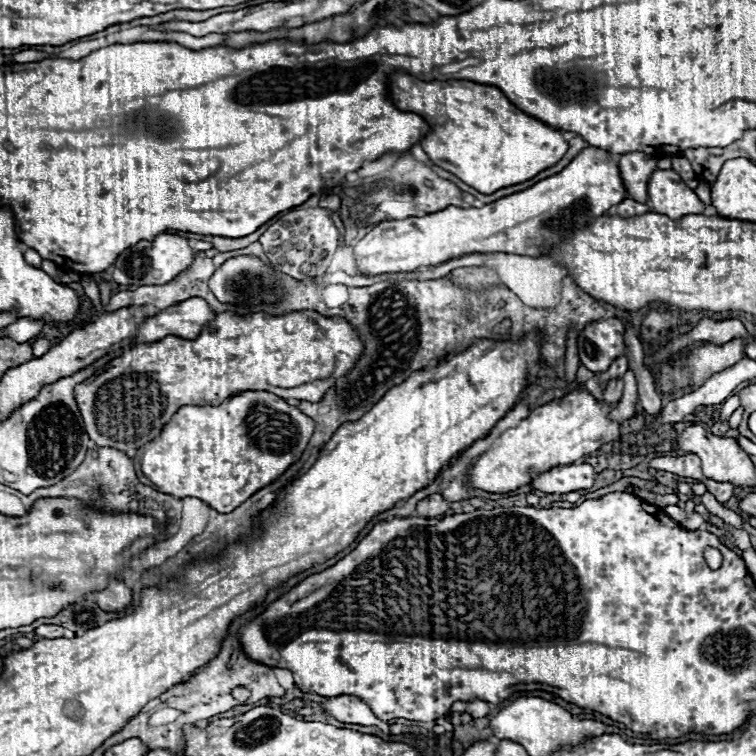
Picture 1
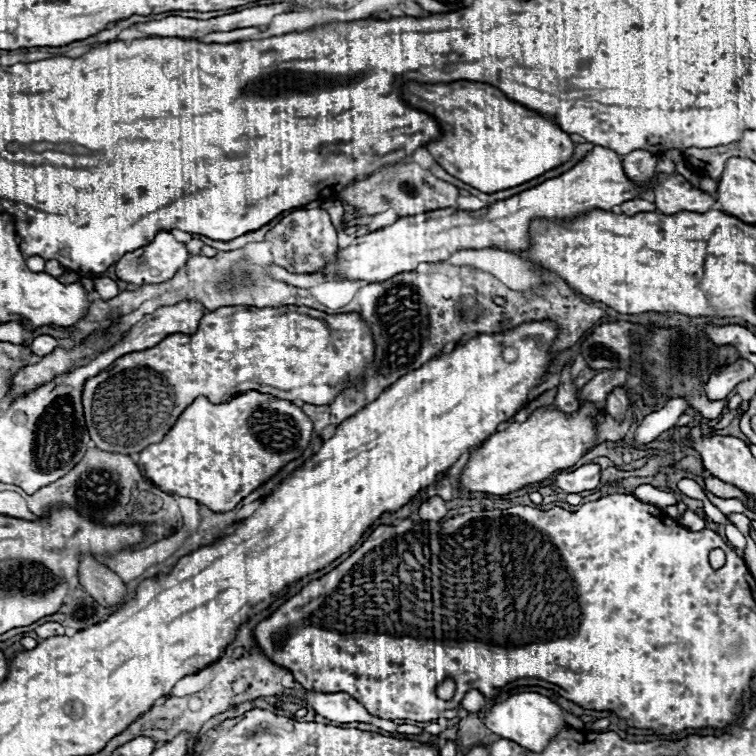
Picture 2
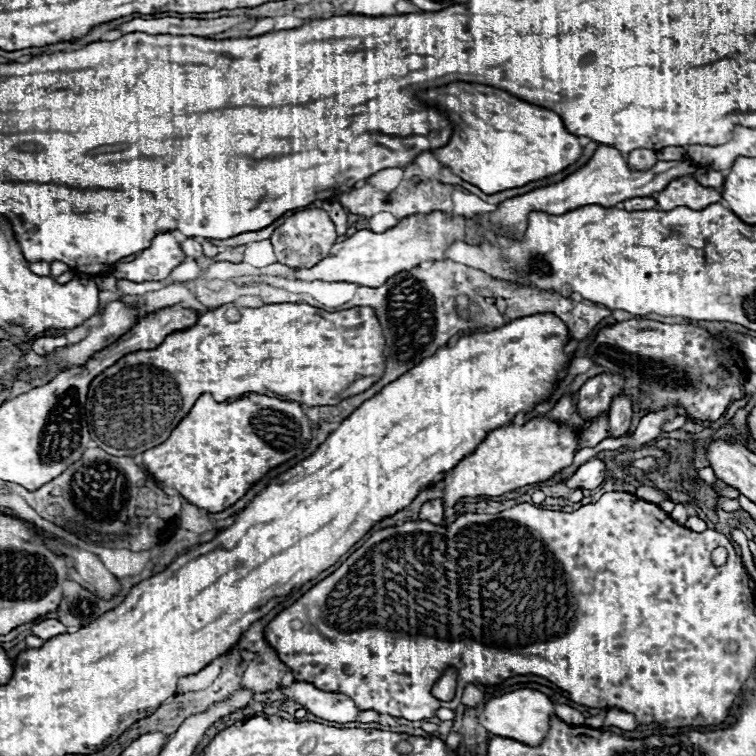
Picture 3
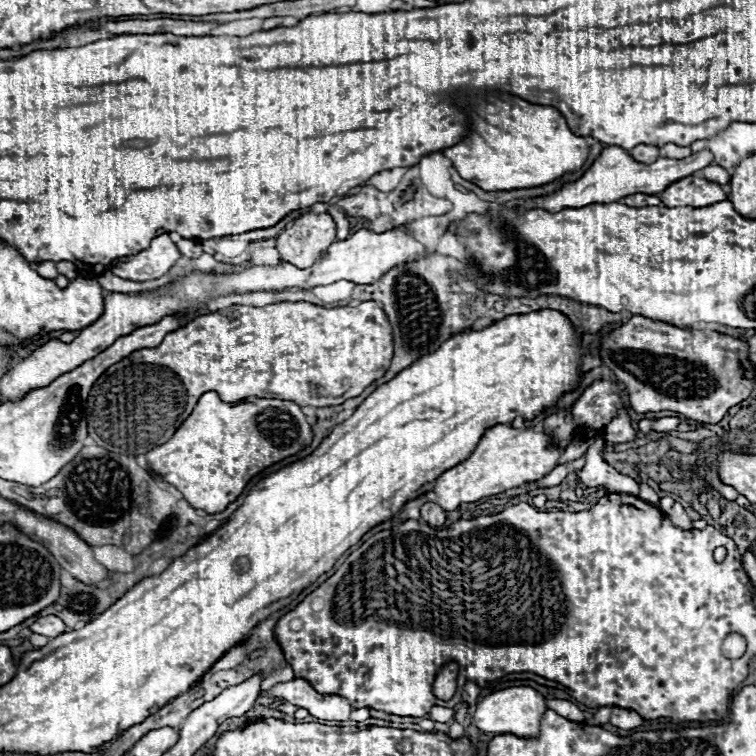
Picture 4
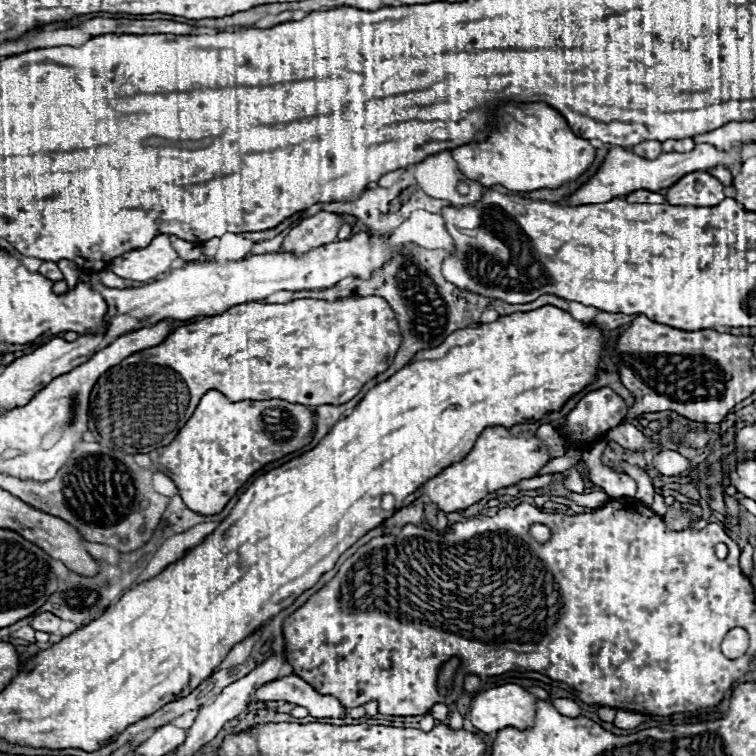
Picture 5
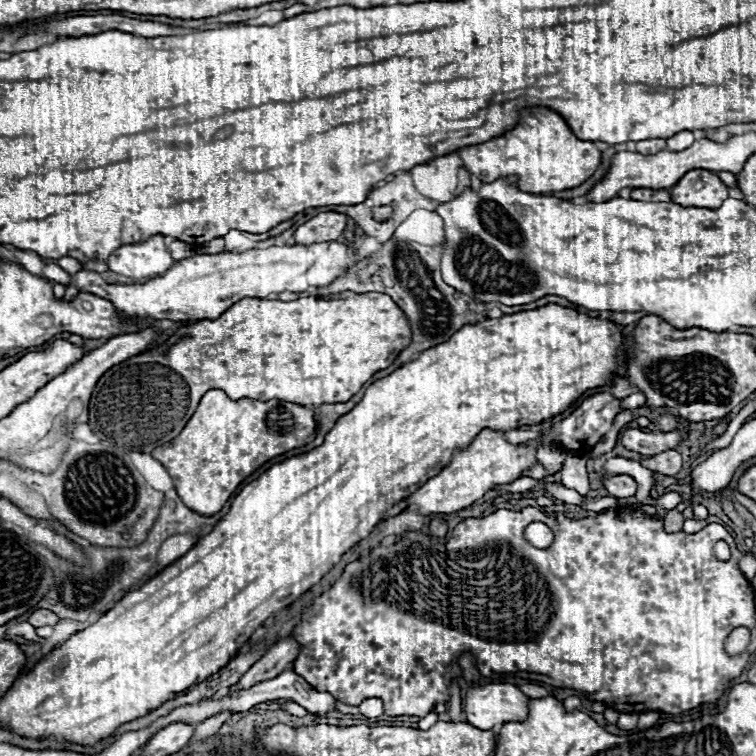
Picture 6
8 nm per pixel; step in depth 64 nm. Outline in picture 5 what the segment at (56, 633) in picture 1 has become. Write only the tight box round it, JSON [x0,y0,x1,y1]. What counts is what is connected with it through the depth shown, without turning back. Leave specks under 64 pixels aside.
[30,612,60,634]

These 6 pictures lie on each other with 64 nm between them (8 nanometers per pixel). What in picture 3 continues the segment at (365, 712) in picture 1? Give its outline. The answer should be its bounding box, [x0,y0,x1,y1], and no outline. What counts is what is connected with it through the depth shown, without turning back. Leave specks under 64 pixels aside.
[280,682,360,724]

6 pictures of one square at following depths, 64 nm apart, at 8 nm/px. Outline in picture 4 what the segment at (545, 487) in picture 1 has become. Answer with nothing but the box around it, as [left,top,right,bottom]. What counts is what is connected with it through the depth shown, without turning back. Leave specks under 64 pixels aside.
[578,438,638,496]

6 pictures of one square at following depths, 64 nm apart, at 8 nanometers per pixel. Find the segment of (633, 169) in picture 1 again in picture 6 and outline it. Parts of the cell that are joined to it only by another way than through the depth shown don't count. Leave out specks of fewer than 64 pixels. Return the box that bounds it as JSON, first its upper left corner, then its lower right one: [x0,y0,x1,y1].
[636,138,666,154]

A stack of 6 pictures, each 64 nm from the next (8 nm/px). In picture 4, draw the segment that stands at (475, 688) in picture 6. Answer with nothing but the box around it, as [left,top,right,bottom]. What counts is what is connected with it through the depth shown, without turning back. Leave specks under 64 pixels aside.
[472,686,548,738]

